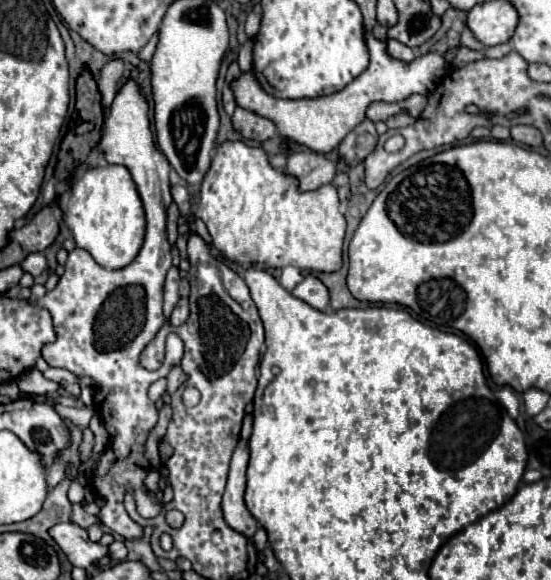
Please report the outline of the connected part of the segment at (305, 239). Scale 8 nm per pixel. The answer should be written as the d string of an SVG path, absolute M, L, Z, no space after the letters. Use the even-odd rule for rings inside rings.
M225 142L217 148L209 172L199 190L199 202L193 214L201 218L211 236L211 244L231 262L241 262L257 268L295 266L311 272L337 272L343 256L345 218L339 212L337 190L327 184L313 192L297 192L297 180L273 170L269 156L261 148L249 148L243 142Z

